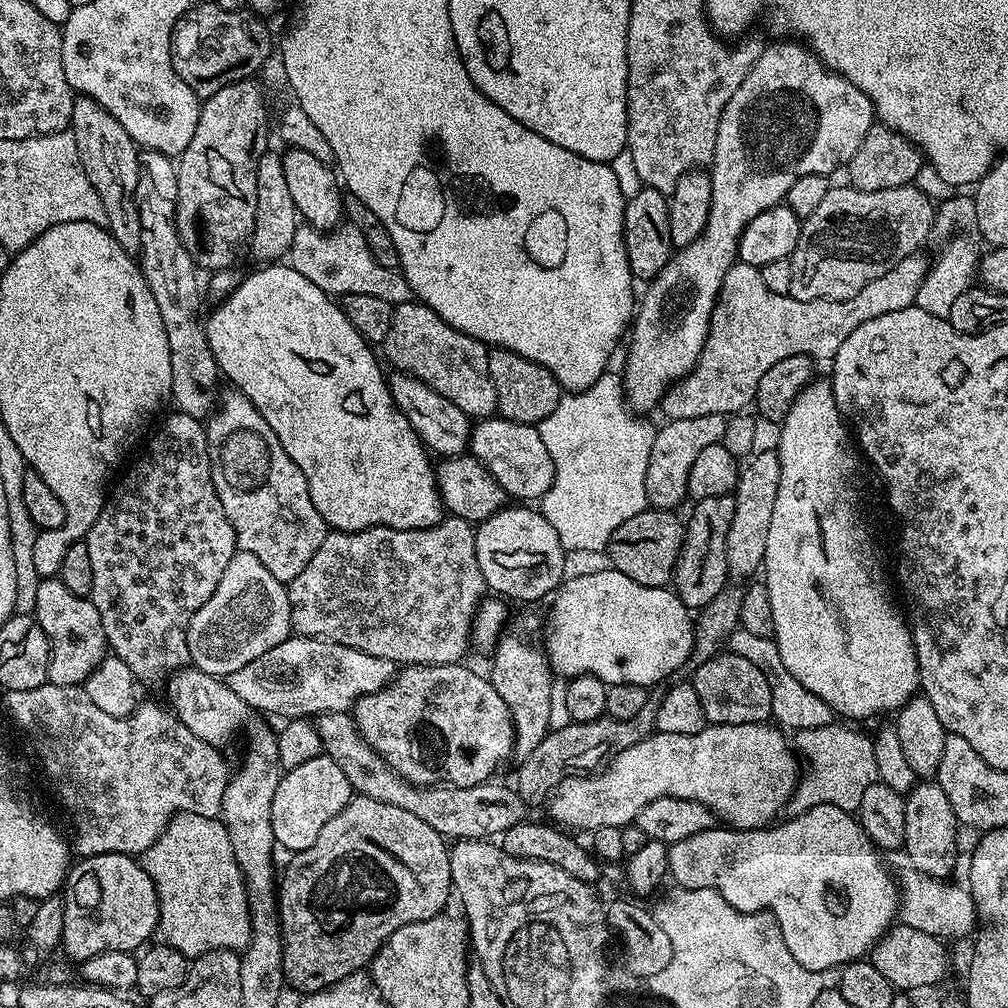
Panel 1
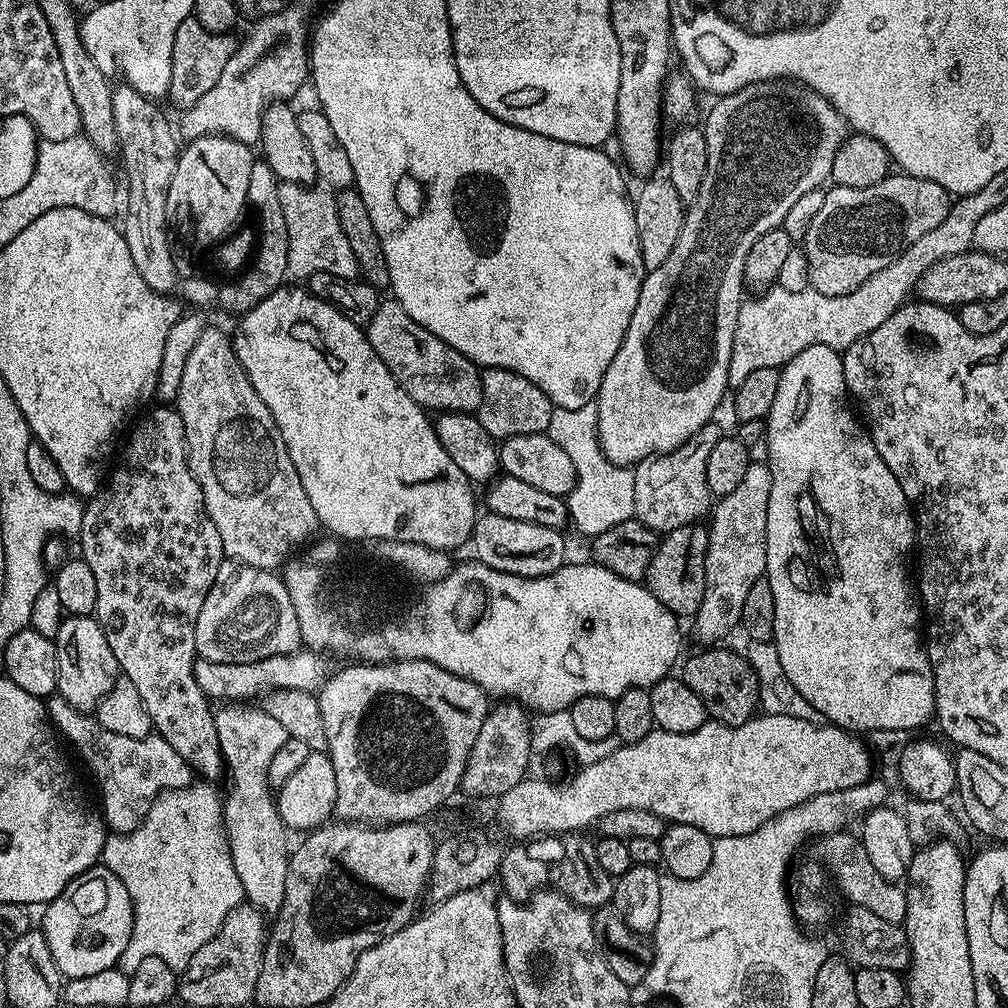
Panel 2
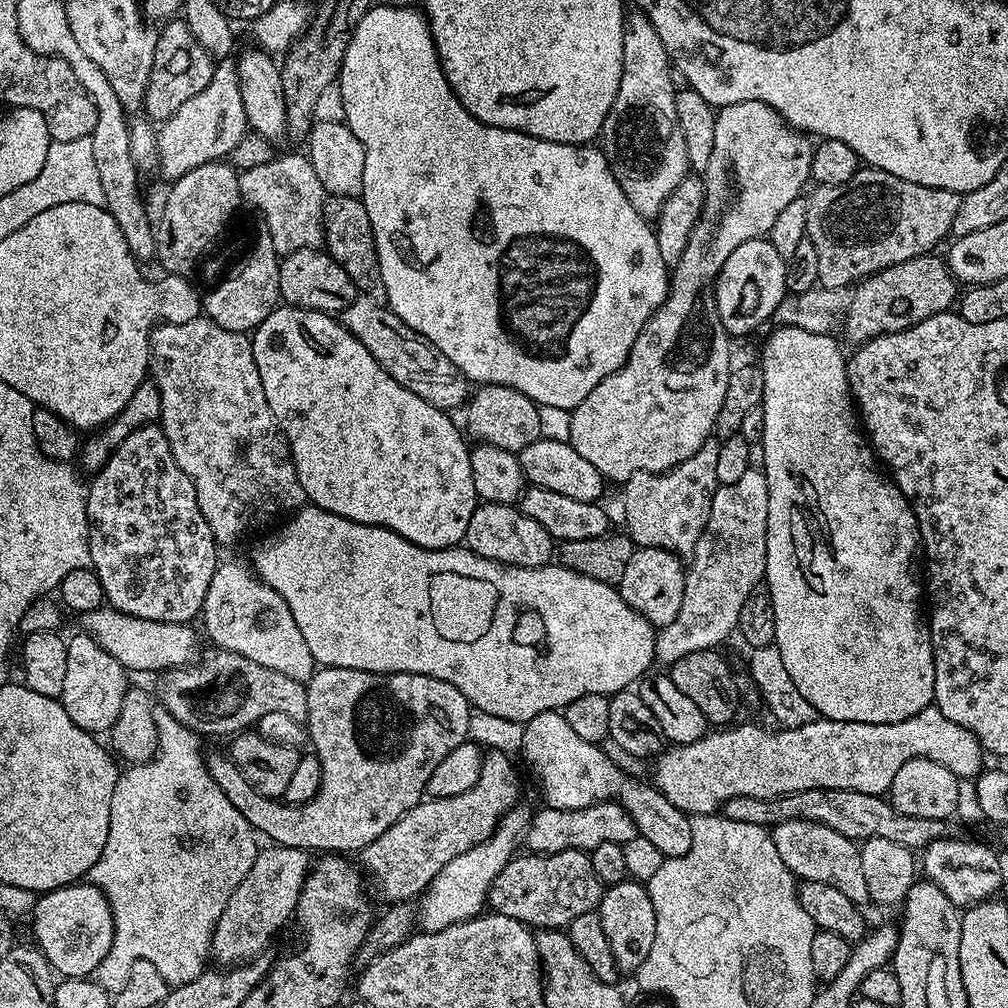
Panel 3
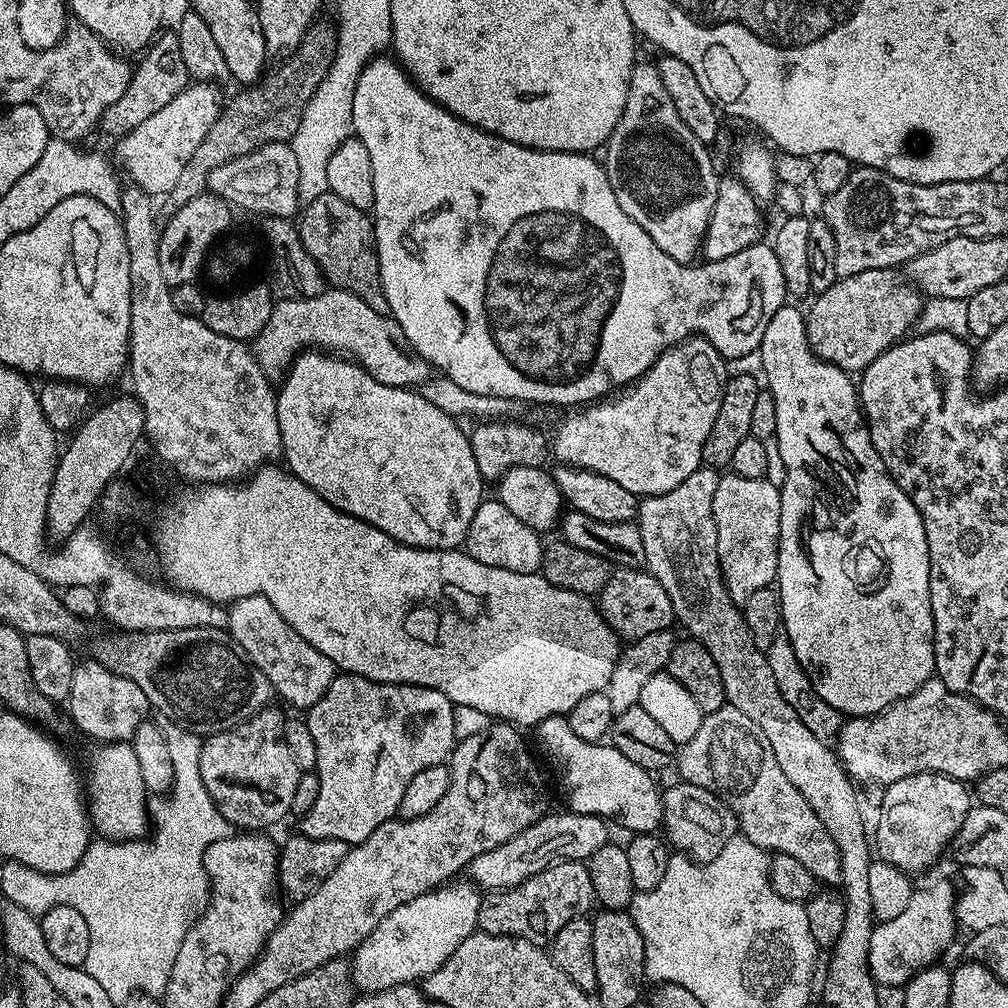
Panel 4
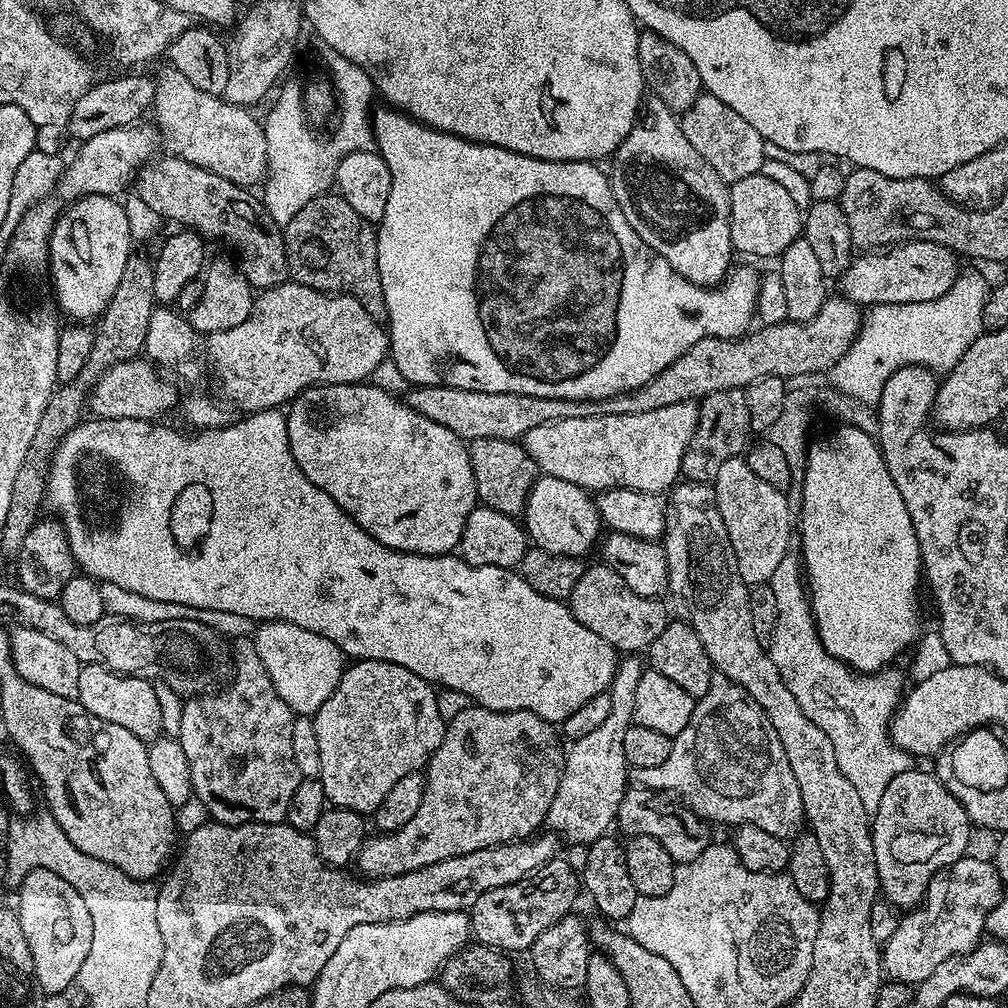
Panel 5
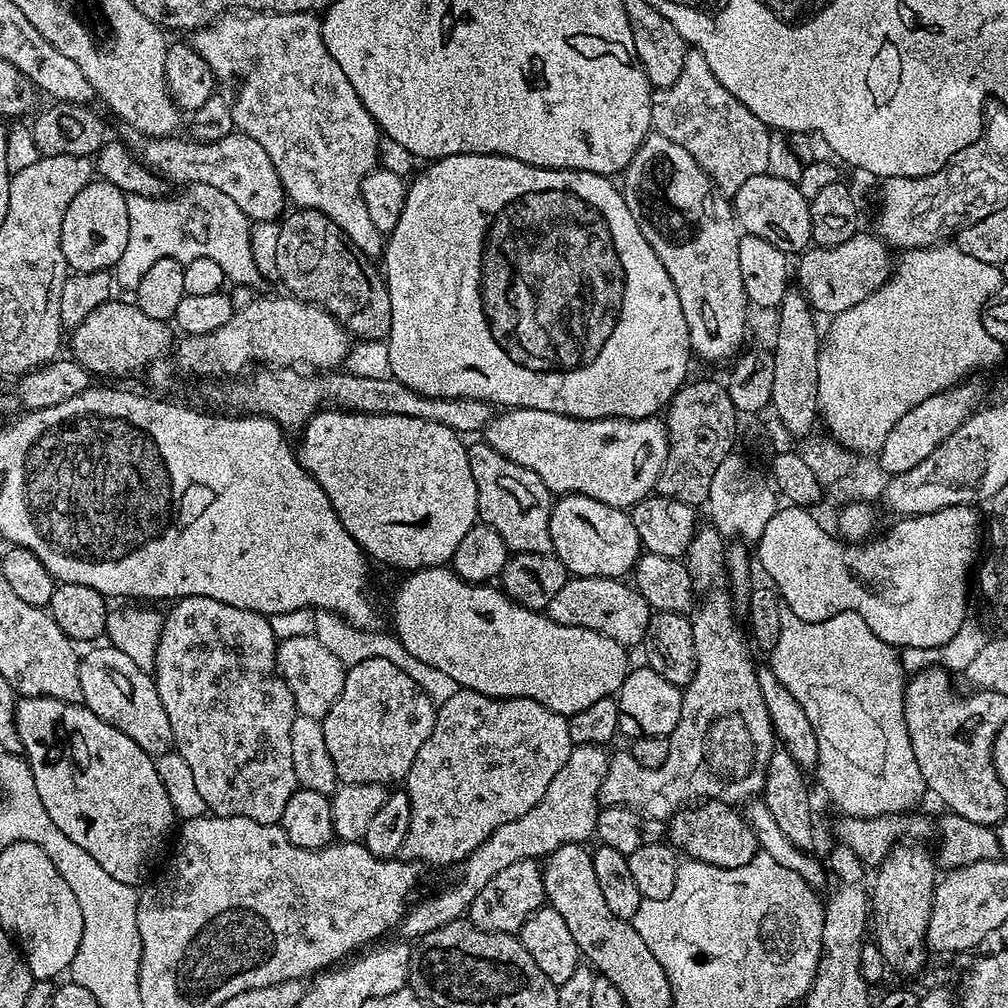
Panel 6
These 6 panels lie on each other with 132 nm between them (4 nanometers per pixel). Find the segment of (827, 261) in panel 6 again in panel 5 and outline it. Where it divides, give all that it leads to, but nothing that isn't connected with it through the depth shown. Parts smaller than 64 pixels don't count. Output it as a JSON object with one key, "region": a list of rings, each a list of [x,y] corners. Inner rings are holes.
{"region":[[[906,240],[903,244],[889,246],[883,250],[868,250],[857,255],[852,264],[845,270],[844,275],[839,277],[839,295],[845,296],[847,300],[853,300],[861,306],[873,304],[917,304],[918,302],[930,302],[934,298],[942,298],[950,286],[954,286],[957,276],[962,268],[958,263],[955,252],[946,246],[935,244],[929,240]]]}

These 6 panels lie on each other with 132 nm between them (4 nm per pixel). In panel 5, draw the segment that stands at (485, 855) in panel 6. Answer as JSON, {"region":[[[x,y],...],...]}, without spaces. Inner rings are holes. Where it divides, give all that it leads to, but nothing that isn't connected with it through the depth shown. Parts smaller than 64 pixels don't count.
{"region":[[[628,654],[617,663],[616,673],[612,679],[612,685],[608,687],[610,694],[610,715],[602,721],[598,730],[586,734],[586,738],[578,738],[571,741],[564,758],[564,773],[558,782],[558,794],[554,794],[554,802],[550,802],[550,810],[546,821],[549,832],[555,832],[561,841],[587,846],[593,844],[598,838],[609,835],[610,829],[616,824],[618,806],[622,802],[624,793],[630,784],[630,765],[626,758],[626,749],[622,747],[622,741],[626,739],[626,730],[631,726],[634,718],[634,697],[639,680],[646,670],[645,665],[640,665],[641,657],[636,654]]]}

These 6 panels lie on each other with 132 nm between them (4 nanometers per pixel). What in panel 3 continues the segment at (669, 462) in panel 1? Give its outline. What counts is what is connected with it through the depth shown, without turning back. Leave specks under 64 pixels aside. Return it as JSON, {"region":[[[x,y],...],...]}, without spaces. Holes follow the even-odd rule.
{"region":[[[710,438],[686,462],[665,472],[639,472],[623,481],[624,524],[633,545],[661,548],[687,557],[694,549],[710,518],[710,506],[720,487],[718,482],[718,450],[720,440]]]}

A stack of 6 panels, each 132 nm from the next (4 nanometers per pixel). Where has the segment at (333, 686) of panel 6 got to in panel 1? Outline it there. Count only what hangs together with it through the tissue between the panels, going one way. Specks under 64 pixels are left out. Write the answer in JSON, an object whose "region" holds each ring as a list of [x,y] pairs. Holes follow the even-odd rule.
{"region":[[[237,551],[230,558],[230,566],[226,566],[226,574],[222,574],[222,582],[218,582],[218,590],[210,594],[210,598],[190,618],[188,627],[188,649],[190,661],[195,667],[200,668],[206,674],[227,678],[246,666],[246,662],[254,662],[258,654],[266,654],[266,650],[274,650],[278,642],[287,640],[292,632],[291,608],[288,601],[288,589],[254,554],[246,554]]]}

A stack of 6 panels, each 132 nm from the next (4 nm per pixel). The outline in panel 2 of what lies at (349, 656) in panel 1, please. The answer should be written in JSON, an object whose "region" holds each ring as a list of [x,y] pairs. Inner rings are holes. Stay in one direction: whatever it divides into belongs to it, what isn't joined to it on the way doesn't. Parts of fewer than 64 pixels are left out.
{"region":[[[297,650],[290,654],[278,654],[254,662],[210,662],[197,659],[194,666],[194,678],[209,701],[244,702],[257,696],[263,698],[274,690],[306,690],[316,692],[326,680],[324,660],[319,651]]]}

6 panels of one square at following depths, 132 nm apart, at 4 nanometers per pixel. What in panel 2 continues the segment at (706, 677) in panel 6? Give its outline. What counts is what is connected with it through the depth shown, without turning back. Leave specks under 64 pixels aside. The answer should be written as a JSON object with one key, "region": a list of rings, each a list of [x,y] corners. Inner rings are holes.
{"region":[[[841,830],[825,835],[824,860],[832,871],[838,887],[844,891],[844,896],[855,907],[865,908],[878,914],[878,918],[886,918],[886,922],[903,925],[906,914],[906,894],[899,883],[882,878],[878,870],[874,870],[870,862],[870,854],[866,854],[866,846],[859,835],[851,836],[848,830]]]}

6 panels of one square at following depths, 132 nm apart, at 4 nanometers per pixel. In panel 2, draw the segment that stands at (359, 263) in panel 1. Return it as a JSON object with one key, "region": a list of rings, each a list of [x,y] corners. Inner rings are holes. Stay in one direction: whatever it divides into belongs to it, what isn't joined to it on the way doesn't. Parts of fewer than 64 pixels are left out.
{"region":[[[281,183],[280,201],[286,218],[286,234],[290,238],[287,275],[297,276],[300,282],[323,272],[347,280],[357,279],[360,271],[358,258],[354,258],[354,249],[346,239],[346,230],[342,230],[342,222],[338,222],[335,195],[320,186]]]}

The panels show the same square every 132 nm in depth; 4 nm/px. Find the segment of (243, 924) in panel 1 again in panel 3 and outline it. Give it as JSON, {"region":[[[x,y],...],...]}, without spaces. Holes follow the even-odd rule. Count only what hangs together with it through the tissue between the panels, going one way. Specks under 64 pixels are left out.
{"region":[[[162,706],[157,707],[154,722],[158,726],[156,757],[149,764],[128,766],[121,771],[110,802],[110,830],[106,838],[106,846],[102,846],[102,854],[98,858],[98,862],[94,862],[94,866],[87,874],[87,879],[91,884],[95,888],[103,890],[104,897],[108,899],[108,905],[112,911],[114,942],[110,946],[110,954],[106,954],[106,958],[102,958],[100,967],[94,973],[96,983],[101,984],[109,994],[114,994],[118,990],[122,990],[122,986],[126,986],[128,967],[135,960],[151,962],[158,969],[158,974],[162,974],[164,981],[172,988],[186,986],[198,979],[206,971],[207,964],[204,963],[209,963],[210,960],[212,935],[218,926],[218,918],[222,918],[222,910],[226,910],[226,902],[230,902],[230,894],[234,894],[234,890],[238,890],[238,882],[242,882],[242,878],[246,878],[246,874],[250,874],[250,866],[254,866],[254,858],[258,851],[258,843],[256,844],[258,836],[250,826],[250,822],[246,822],[246,818],[242,818],[242,814],[238,814],[234,802],[230,802],[230,798],[226,798],[226,794],[222,794],[218,782],[214,782],[214,778],[210,778],[207,759],[202,755],[202,752],[200,756],[201,737],[197,733],[191,732],[186,726],[182,726],[182,722],[175,720]]]}

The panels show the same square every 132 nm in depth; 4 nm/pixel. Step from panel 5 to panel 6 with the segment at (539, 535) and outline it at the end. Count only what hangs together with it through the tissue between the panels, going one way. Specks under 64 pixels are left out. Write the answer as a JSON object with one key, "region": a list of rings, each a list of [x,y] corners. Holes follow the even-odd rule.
{"region":[[[564,494],[552,505],[550,514],[552,552],[576,578],[624,578],[635,569],[642,555],[638,530],[625,509],[606,506],[594,498]]]}

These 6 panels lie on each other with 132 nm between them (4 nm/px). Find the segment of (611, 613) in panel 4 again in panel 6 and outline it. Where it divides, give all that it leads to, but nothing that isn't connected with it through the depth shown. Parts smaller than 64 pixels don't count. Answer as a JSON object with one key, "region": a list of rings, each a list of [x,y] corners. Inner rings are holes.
{"region":[[[581,576],[578,582],[570,582],[554,594],[546,609],[548,619],[562,626],[578,626],[582,630],[594,630],[614,638],[614,642],[625,646],[643,645],[646,626],[650,626],[653,609],[642,598],[642,594],[631,583],[620,578],[604,579]]]}

